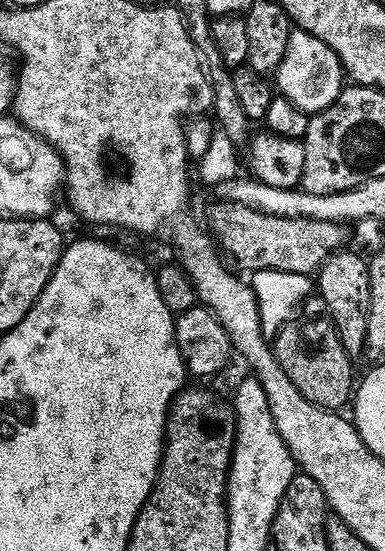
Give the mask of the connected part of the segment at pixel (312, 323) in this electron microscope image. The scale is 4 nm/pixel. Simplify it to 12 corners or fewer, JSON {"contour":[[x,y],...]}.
{"contour":[[333,319],[282,326],[274,356],[312,405],[341,412],[355,360]]}

